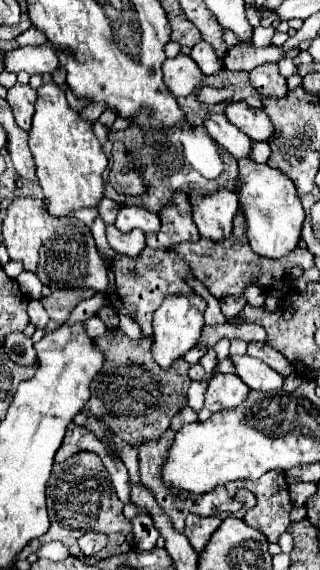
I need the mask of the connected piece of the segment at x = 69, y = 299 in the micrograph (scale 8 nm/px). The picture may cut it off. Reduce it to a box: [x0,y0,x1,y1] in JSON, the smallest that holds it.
[40,289,96,323]

